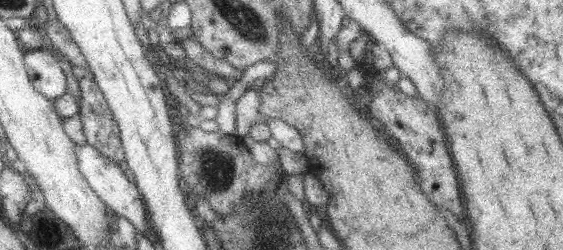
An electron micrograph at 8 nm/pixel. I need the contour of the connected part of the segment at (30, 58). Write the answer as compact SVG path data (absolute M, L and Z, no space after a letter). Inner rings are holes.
M44 48L26 51L24 58L25 67L32 84L36 87L36 90L39 90L46 98L52 100L60 98L67 92L68 88L66 85L66 74L60 67L59 59L60 57L49 54Z

